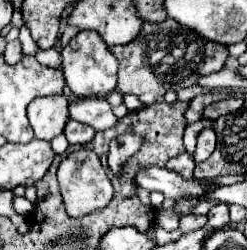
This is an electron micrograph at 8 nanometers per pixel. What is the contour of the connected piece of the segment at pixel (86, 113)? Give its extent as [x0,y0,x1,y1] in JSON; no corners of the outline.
[69,100,117,130]

